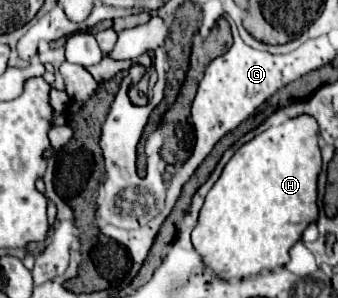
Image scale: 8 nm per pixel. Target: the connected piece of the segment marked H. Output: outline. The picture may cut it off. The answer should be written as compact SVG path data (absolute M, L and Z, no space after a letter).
M300 115L296 119L288 119L276 127L270 127L268 131L256 135L250 143L242 145L234 157L228 161L226 165L226 175L224 175L224 191L220 191L220 203L204 203L200 217L198 217L198 225L192 231L192 245L198 251L198 255L202 257L204 265L208 269L212 269L214 273L224 271L228 277L232 279L244 279L244 271L266 271L266 269L276 269L288 263L288 249L302 237L302 231L314 223L318 219L318 191L316 191L316 181L318 181L318 173L322 167L322 157L320 157L320 147L318 147L318 131L316 131L316 121L310 115Z

